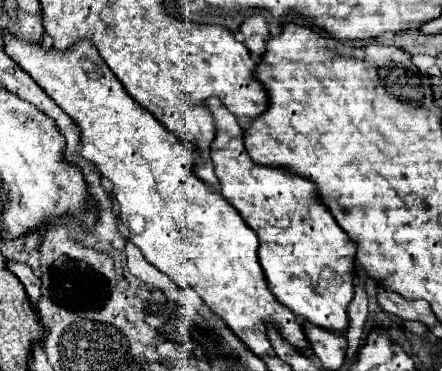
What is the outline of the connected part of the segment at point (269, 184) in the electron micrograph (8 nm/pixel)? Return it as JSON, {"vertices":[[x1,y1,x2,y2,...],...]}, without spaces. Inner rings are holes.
{"vertices":[[210,98,206,106,210,108,216,122,216,138,212,142,212,162,216,178,220,180,220,192,240,212,244,222,258,234,260,238,258,258,264,268,272,294,278,298,278,302,282,302,302,320,344,334,350,326,348,304,354,298,352,276,356,270,354,264,356,244,342,228,338,228,336,220,326,210,326,206,320,204,320,198,314,192,314,184,310,180,284,172,282,168,266,168,262,164,254,164,244,148,244,130,240,128,236,116,230,114,230,110,218,98]]}

